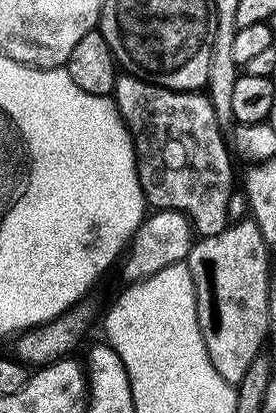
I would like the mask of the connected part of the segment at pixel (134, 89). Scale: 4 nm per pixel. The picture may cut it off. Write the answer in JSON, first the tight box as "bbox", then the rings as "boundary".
{"bbox":[112,75,236,238],"boundary":[[[122,75],[118,78],[112,100],[118,105],[134,141],[134,151],[138,154],[138,178],[147,206],[154,211],[180,211],[194,224],[195,234],[199,238],[215,237],[223,233],[231,224],[229,199],[236,191],[234,161],[230,158],[231,146],[226,146],[226,137],[222,134],[223,122],[219,121],[209,96],[205,92],[172,91],[139,77]]]}

